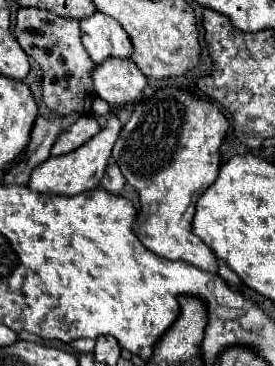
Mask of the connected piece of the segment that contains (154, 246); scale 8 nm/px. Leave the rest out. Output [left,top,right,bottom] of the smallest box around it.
[112,80,226,272]

